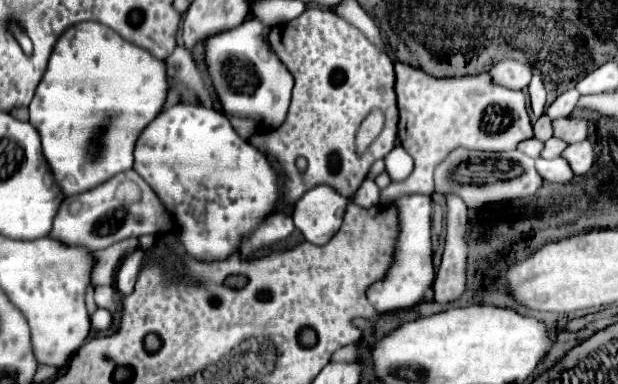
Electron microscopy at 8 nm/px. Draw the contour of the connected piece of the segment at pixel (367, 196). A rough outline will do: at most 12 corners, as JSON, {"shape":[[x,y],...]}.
{"shape":[[368,179],[354,193],[354,203],[372,207],[380,189]]}

